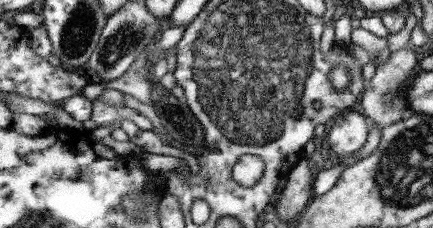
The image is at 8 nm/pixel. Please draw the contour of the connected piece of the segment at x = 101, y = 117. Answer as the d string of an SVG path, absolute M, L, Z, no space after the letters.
M94 101L94 117L92 121L98 125L98 127L112 127L116 121L124 123L124 121L134 121L140 129L144 131L152 131L154 125L152 125L152 119L140 115L136 109L130 109L130 107L116 107L114 103L106 103L106 101Z

